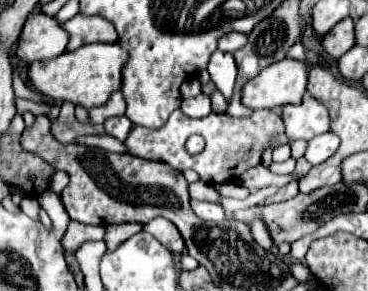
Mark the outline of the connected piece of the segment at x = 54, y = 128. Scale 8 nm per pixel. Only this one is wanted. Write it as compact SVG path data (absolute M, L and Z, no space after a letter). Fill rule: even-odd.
M63 103L61 105L61 113L57 117L57 121L51 123L51 133L57 135L57 139L61 139L63 143L71 143L75 137L81 137L81 135L103 135L103 127L101 125L79 125L75 123L75 115L73 115L73 109L71 109L71 103Z

